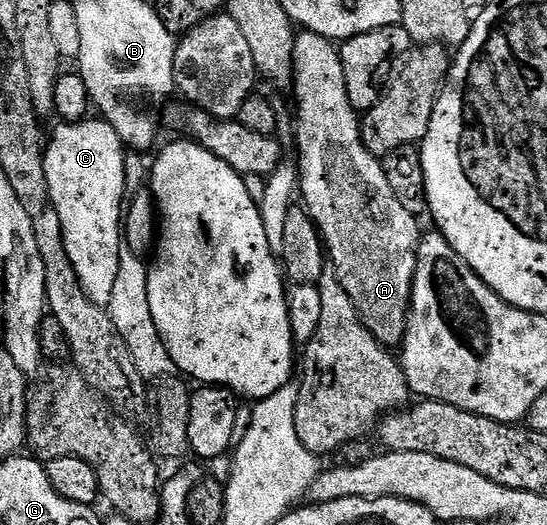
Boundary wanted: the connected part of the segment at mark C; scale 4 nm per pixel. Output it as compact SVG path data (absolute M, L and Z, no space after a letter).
M86 119L83 121L74 121L72 123L58 124L58 129L54 131L53 138L48 138L47 144L43 149L45 159L45 174L47 175L47 187L51 195L51 203L55 207L55 211L59 211L59 223L63 225L63 243L67 247L67 255L71 259L71 263L75 267L75 275L79 279L79 283L86 293L96 305L108 306L111 299L111 290L115 288L115 275L119 275L119 255L121 254L121 246L123 244L123 206L127 201L127 192L125 193L125 156L127 150L125 144L119 139L119 135L115 131L115 127L111 127L111 123L107 123L103 119Z

